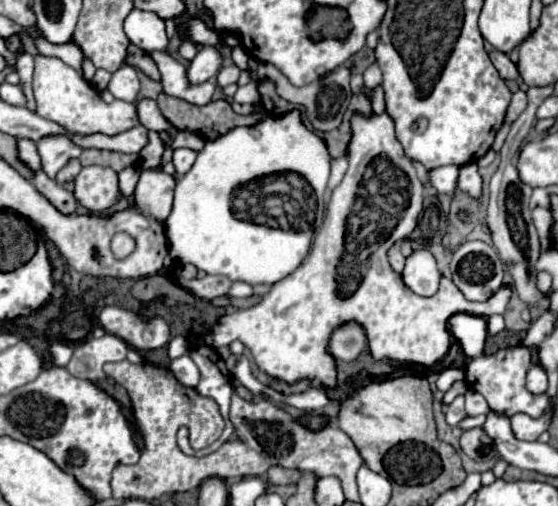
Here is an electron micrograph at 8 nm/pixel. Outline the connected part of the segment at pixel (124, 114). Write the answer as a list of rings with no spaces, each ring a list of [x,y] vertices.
[[[38,54],[34,58],[34,64],[36,64],[36,78],[32,78],[32,90],[34,90],[36,104],[38,104],[36,112],[42,118],[60,124],[66,132],[82,134],[82,136],[90,136],[90,134],[116,136],[140,124],[138,102],[114,100],[106,104],[100,92],[92,84],[88,84],[78,74],[78,70],[64,64],[60,58]]]

